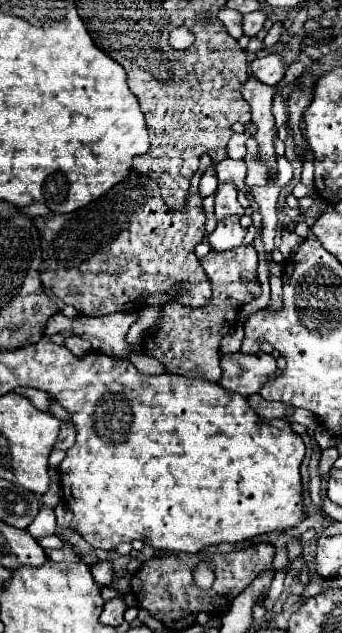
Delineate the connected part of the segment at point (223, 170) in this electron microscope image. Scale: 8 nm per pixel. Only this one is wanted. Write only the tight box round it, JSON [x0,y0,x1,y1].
[213,159,247,189]

